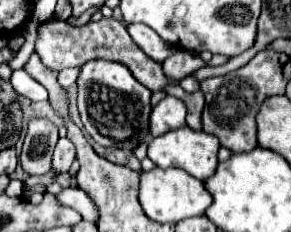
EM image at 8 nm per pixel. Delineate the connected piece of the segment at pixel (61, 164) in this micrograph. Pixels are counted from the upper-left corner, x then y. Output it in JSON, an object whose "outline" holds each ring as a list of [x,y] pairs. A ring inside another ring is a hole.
{"outline":[[[67,137],[59,139],[59,143],[55,147],[55,155],[53,155],[53,169],[67,173],[71,169],[73,159],[75,159],[75,145]]]}

